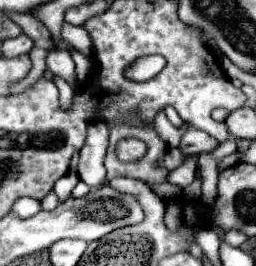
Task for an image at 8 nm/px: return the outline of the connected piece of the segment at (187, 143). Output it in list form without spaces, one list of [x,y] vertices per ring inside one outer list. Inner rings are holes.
[[[183,123],[183,127],[181,127],[185,133],[183,133],[183,137],[181,137],[181,149],[183,149],[183,153],[187,153],[187,155],[199,155],[199,153],[203,153],[203,151],[211,151],[211,149],[215,149],[219,143],[209,135],[209,133],[205,133],[205,131],[201,131],[201,129],[195,129],[193,125],[189,125],[189,123]]]

